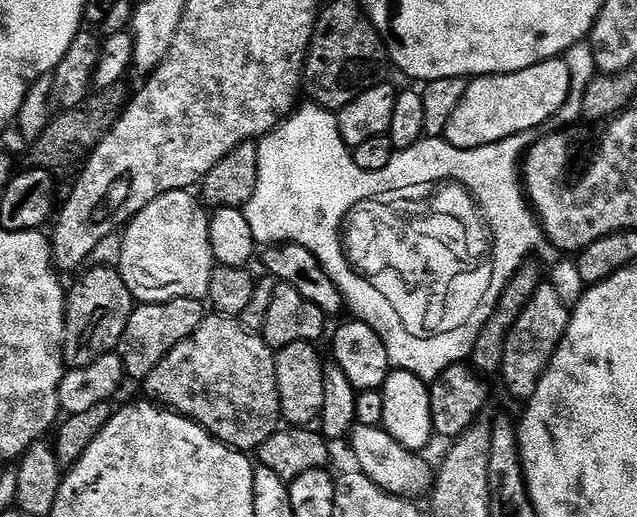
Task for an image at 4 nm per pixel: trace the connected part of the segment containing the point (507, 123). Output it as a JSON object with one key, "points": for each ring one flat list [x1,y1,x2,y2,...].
{"points":[[560,56,533,64,533,68,470,79,467,93,449,119,445,141,462,150,472,150,514,134,535,132,542,122,549,121,566,104,571,94,571,66,567,60]]}

